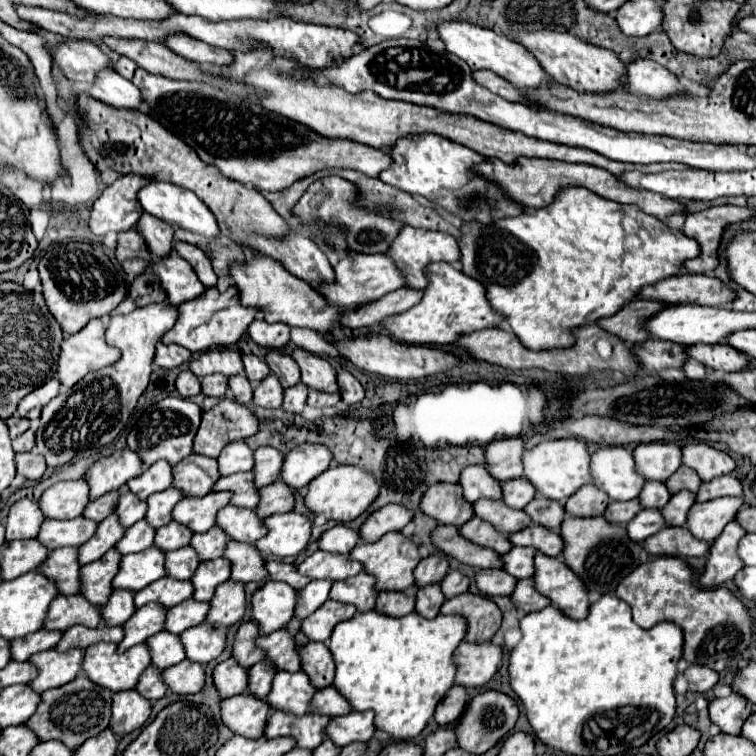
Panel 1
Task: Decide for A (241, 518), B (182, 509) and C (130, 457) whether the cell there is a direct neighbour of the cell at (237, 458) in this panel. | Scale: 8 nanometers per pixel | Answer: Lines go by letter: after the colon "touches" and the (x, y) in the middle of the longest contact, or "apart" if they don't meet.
A: apart
B: apart
C: apart

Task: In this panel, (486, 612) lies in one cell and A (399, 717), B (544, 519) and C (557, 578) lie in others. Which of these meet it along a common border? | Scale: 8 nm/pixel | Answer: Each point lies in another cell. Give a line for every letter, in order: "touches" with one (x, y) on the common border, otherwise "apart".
A: touches (460, 615)
B: apart
C: apart

